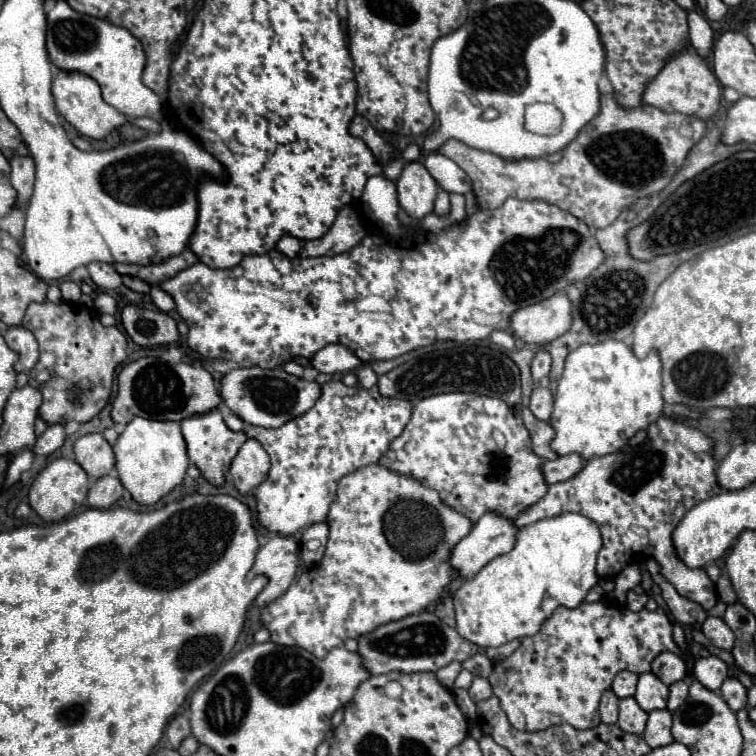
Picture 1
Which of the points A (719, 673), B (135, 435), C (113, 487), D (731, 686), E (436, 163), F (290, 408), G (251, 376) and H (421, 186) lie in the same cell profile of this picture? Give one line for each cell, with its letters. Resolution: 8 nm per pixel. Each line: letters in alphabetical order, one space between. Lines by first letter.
A
B
C
D
E
F G
H

